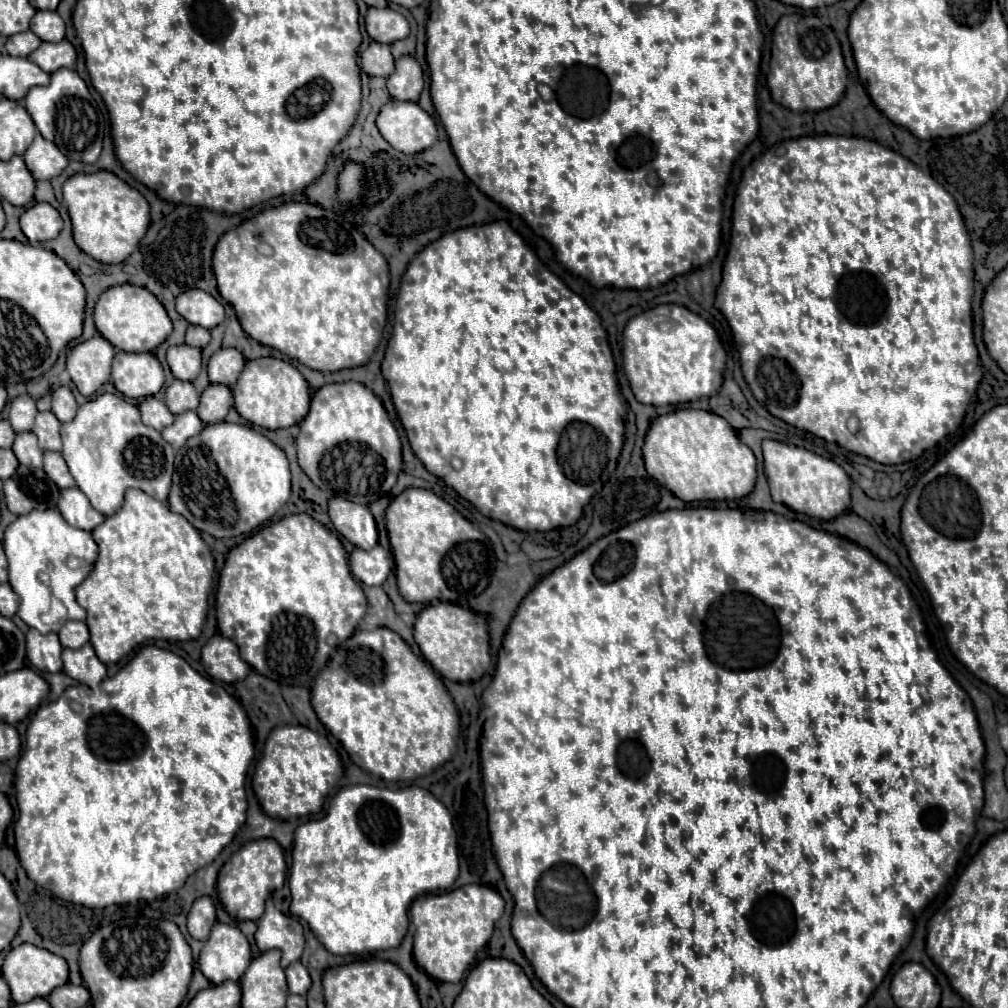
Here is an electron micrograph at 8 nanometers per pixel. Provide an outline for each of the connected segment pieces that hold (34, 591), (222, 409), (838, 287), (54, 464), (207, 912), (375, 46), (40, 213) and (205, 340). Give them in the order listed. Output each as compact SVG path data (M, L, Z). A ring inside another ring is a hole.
M47 508L47 510L31 510L29 514L19 516L13 524L7 526L5 538L3 538L3 548L9 560L9 584L21 598L19 606L19 616L21 620L37 628L41 634L47 632L57 632L61 624L43 624L41 614L49 610L49 598L51 598L51 588L45 586L39 580L39 574L49 574L51 582L55 582L55 596L67 606L67 620L85 620L87 612L77 604L73 588L91 572L93 562L97 558L97 544L91 538L91 532L85 532L81 528L69 526L57 508ZM77 558L81 564L77 568L69 568L67 560Z
M211 384L201 394L197 414L205 424L217 424L217 422L223 422L223 418L227 416L231 406L233 406L233 394L231 394L229 386Z
M821 134L785 140L769 148L765 154L753 160L751 170L745 166L737 168L733 162L729 184L723 196L725 210L729 210L733 202L733 224L729 224L731 246L723 266L722 281L717 288L715 306L723 312L731 326L733 340L739 350L739 360L743 360L743 376L755 400L765 406L775 418L781 418L787 424L791 422L797 428L803 428L827 442L837 442L845 450L857 452L881 464L901 464L913 460L927 448L933 448L947 434L955 432L965 416L965 410L979 386L983 372L977 346L973 342L971 320L973 250L953 196L933 176L925 174L905 156L893 154L893 150L885 150L877 142L856 136Z
M45 452L43 458L45 458L45 466L43 466L45 474L49 474L49 478L59 488L71 488L71 486L75 486L75 480L69 474L69 468L67 468L67 464L65 464L65 460L63 460L63 456L59 452Z
M201 896L193 902L193 908L187 916L187 930L193 938L197 940L207 940L213 924L217 922L215 918L215 906L209 896Z
M371 42L361 54L361 68L369 76L389 76L393 72L391 46L381 42Z
M35 202L21 214L21 230L29 242L45 242L59 236L63 220L47 202Z
M189 326L187 328L187 338L185 342L189 346L197 346L197 348L205 348L211 340L211 332L207 328L201 328L201 326Z

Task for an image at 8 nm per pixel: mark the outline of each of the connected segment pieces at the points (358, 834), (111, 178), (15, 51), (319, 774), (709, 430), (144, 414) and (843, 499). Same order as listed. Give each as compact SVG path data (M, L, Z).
M353 784L343 790L339 790L327 808L327 814L317 820L307 820L295 830L295 846L293 846L293 868L289 876L289 888L291 888L291 914L307 920L313 934L319 938L319 942L331 952L331 954L371 954L377 950L395 948L401 944L403 936L409 928L409 908L415 898L423 894L431 894L437 890L449 888L455 878L459 876L459 856L457 856L457 832L453 828L453 820L449 810L443 802L439 802L429 790L423 788L403 788L403 790L389 790L389 788L377 788L367 784Z
M107 170L75 174L67 178L63 184L63 200L73 222L73 236L77 246L105 264L117 264L129 258L151 222L151 206L145 196Z
M27 30L27 32L21 32L21 34L15 34L15 36L11 36L9 40L7 40L7 44L5 44L5 50L7 50L7 54L11 54L11 56L29 56L33 50L37 50L37 46L41 44L41 40L39 40L39 36L35 36L31 30Z
M277 726L271 730L263 758L255 770L255 794L267 816L287 820L319 812L325 796L341 778L343 768L329 740L307 726Z
M693 408L659 416L651 424L645 436L643 460L647 472L685 502L743 498L753 490L757 476L751 448L737 438L729 422L719 414Z
M153 396L145 398L141 404L139 404L139 410L141 410L141 420L143 424L147 426L153 426L157 430L163 430L165 426L171 426L173 424L173 414L169 414L169 408L165 406L163 400L157 400Z
M763 440L763 460L767 482L775 502L781 502L795 512L803 512L821 520L831 520L849 508L851 480L847 472L833 460L777 440Z

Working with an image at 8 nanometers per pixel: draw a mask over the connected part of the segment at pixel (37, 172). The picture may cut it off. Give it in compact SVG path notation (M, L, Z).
M41 134L35 136L33 144L23 154L23 160L35 180L47 180L59 176L69 162L65 154L61 154L61 150L53 142L41 138Z

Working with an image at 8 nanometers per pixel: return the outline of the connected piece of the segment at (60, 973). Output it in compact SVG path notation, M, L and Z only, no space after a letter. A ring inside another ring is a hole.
M21 944L17 948L13 948L1 968L1 976L7 980L9 988L11 988L11 998L13 1002L21 1004L21 1002L29 1002L37 996L47 998L49 992L57 986L63 986L67 982L67 962L65 958L57 956L57 954L49 954L49 950L41 950L39 946L33 944Z

